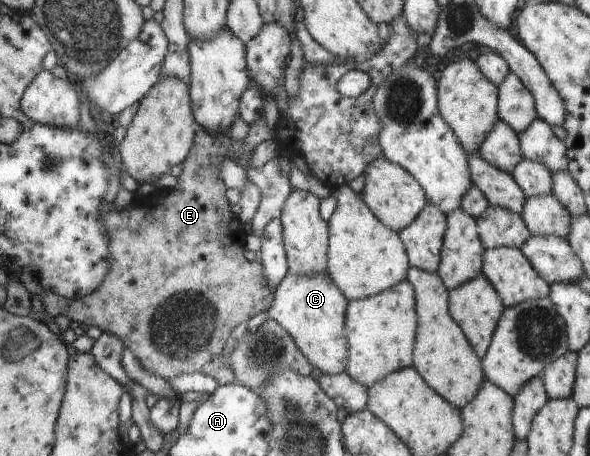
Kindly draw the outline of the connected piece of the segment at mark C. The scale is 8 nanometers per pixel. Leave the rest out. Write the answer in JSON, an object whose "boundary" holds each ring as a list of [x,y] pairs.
{"boundary":[[[328,272],[312,277],[286,274],[274,290],[274,301],[267,309],[268,317],[277,321],[289,334],[302,355],[314,369],[324,375],[346,371],[348,345],[345,330],[345,313],[349,301],[334,285]]]}

